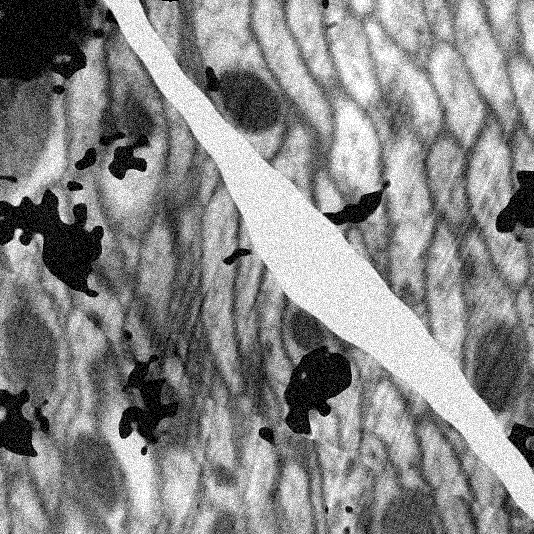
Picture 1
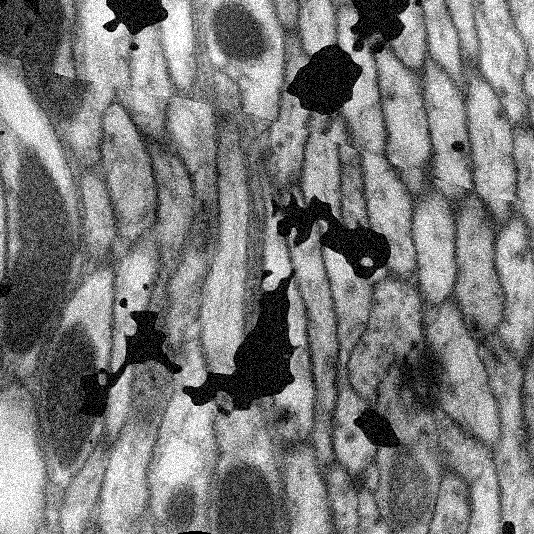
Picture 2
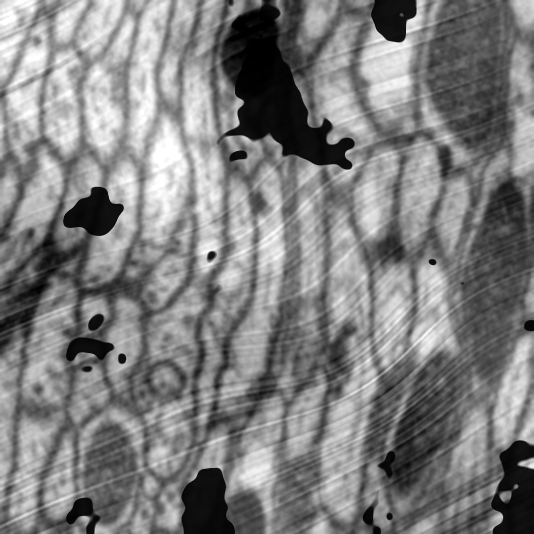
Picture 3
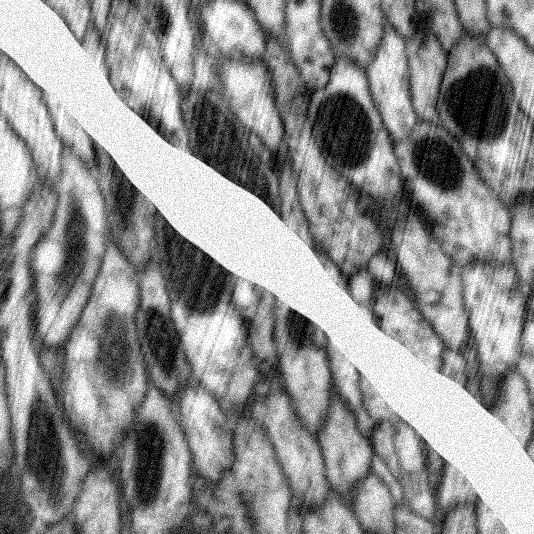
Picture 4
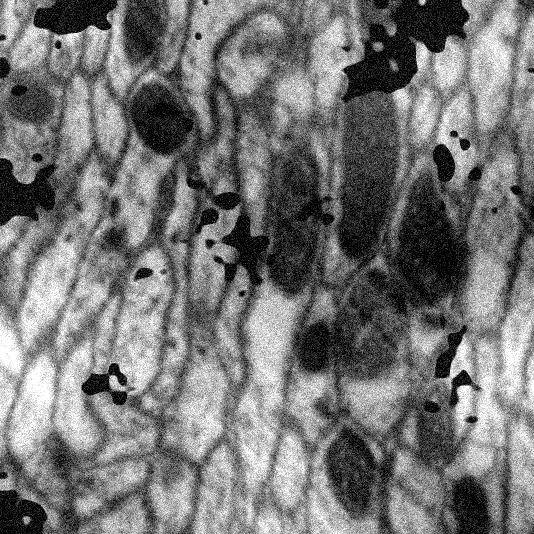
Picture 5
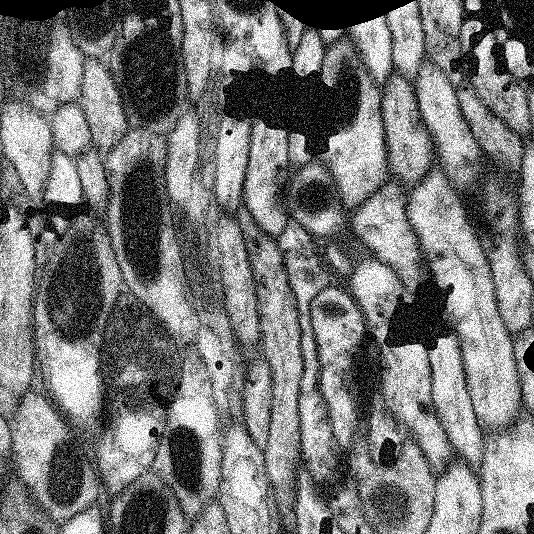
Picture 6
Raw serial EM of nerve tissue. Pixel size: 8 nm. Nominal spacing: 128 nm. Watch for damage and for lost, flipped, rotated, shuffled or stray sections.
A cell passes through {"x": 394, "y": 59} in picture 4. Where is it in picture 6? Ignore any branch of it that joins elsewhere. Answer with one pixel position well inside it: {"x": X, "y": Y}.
{"x": 377, "y": 224}

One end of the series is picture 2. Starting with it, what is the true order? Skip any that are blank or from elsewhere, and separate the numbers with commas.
2, 3, 1, 6, 5, 4

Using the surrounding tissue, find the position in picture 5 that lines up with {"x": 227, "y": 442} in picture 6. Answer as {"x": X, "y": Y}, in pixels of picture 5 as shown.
{"x": 276, "y": 405}

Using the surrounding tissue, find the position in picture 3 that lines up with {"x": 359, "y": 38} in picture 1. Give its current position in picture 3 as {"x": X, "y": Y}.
{"x": 149, "y": 0}

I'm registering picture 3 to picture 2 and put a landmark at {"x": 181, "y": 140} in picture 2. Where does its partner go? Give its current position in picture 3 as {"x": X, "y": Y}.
{"x": 355, "y": 172}

